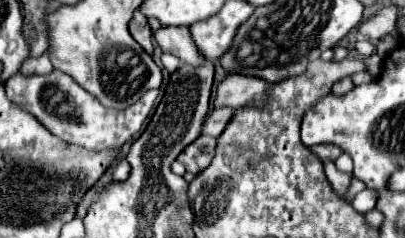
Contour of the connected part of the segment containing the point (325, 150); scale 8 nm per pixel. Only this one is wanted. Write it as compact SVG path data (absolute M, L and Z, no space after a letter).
M319 144L309 148L319 159L337 159L342 149L334 144Z

